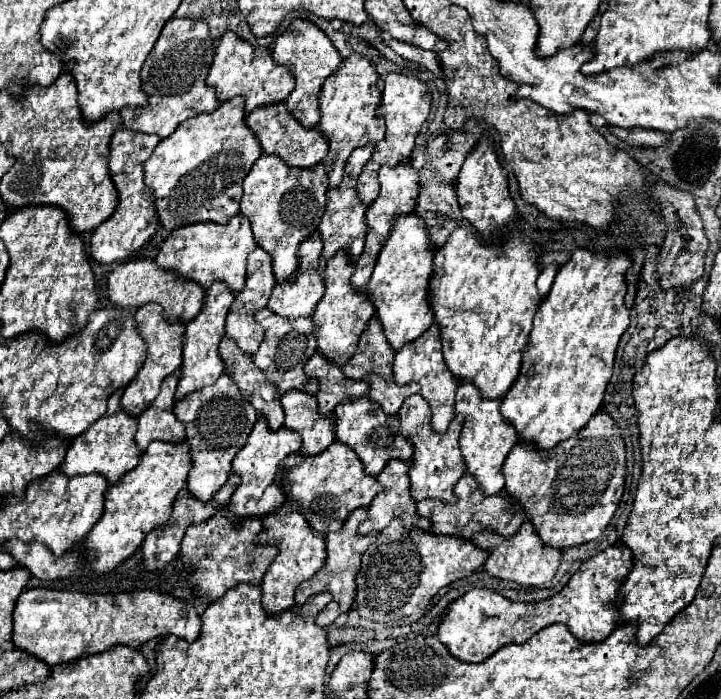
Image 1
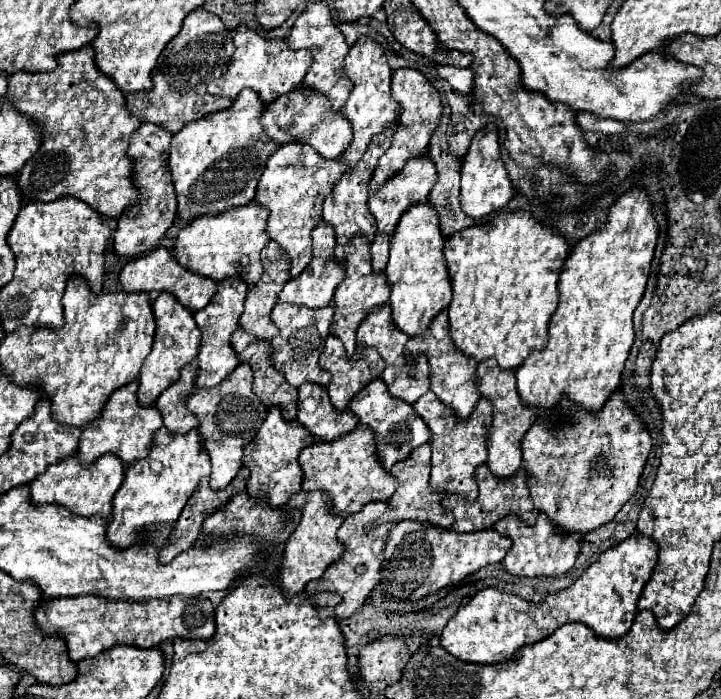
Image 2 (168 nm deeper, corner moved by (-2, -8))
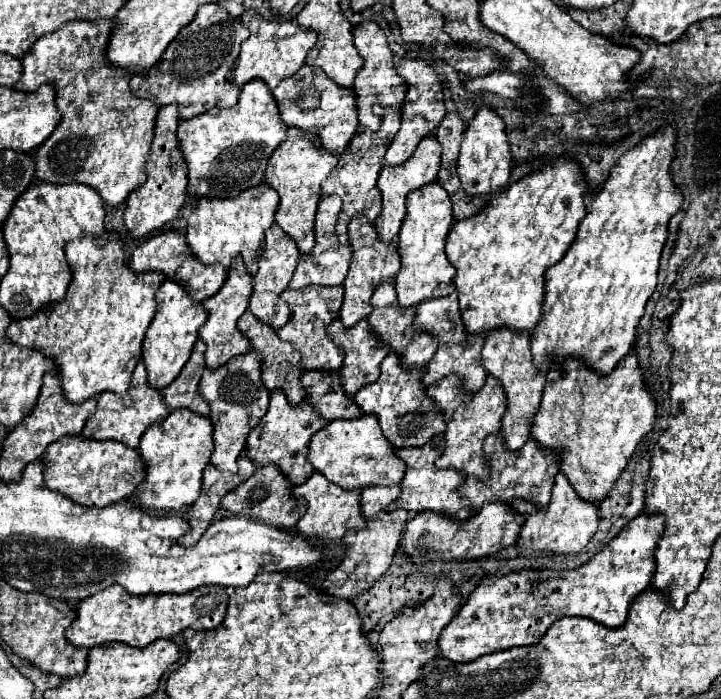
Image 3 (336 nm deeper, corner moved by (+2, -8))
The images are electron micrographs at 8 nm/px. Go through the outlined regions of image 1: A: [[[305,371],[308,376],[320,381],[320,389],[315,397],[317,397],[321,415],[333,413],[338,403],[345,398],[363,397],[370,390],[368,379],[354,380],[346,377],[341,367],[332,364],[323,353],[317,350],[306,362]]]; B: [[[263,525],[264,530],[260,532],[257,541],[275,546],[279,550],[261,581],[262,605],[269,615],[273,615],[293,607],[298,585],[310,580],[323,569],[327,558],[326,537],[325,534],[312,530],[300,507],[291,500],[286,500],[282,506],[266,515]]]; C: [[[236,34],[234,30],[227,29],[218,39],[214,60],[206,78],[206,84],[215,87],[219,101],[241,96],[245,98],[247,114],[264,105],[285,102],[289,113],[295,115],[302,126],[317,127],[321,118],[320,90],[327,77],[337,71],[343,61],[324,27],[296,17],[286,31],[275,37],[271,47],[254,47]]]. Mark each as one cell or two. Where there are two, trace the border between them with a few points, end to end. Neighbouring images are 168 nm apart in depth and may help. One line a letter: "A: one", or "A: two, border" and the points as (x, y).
A: one
B: one
C: two, border (271, 47), (272, 58), (280, 64), (287, 65), (293, 72), (294, 85), (285, 102)

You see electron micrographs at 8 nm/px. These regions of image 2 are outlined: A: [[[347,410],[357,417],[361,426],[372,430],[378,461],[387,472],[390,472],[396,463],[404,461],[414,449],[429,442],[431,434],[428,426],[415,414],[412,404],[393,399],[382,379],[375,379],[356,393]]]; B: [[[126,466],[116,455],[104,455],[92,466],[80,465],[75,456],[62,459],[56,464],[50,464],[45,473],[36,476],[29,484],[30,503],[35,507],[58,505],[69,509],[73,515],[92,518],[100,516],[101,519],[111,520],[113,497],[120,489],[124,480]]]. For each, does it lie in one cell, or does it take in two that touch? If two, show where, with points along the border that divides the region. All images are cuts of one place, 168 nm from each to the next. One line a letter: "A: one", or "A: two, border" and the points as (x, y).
A: one
B: one

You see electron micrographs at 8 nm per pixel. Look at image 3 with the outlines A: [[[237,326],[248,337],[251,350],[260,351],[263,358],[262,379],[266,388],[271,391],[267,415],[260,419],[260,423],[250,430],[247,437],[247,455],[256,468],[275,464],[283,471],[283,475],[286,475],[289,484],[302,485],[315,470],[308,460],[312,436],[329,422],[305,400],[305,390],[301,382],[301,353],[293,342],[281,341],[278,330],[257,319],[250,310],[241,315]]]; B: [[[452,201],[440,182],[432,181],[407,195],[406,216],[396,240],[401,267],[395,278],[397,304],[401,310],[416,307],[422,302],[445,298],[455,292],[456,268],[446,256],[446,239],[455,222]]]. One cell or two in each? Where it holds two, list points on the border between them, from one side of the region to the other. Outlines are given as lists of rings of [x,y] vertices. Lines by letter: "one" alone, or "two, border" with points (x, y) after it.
A: two, border (271, 392), (274, 388), (280, 388), (292, 405), (304, 400)
B: one

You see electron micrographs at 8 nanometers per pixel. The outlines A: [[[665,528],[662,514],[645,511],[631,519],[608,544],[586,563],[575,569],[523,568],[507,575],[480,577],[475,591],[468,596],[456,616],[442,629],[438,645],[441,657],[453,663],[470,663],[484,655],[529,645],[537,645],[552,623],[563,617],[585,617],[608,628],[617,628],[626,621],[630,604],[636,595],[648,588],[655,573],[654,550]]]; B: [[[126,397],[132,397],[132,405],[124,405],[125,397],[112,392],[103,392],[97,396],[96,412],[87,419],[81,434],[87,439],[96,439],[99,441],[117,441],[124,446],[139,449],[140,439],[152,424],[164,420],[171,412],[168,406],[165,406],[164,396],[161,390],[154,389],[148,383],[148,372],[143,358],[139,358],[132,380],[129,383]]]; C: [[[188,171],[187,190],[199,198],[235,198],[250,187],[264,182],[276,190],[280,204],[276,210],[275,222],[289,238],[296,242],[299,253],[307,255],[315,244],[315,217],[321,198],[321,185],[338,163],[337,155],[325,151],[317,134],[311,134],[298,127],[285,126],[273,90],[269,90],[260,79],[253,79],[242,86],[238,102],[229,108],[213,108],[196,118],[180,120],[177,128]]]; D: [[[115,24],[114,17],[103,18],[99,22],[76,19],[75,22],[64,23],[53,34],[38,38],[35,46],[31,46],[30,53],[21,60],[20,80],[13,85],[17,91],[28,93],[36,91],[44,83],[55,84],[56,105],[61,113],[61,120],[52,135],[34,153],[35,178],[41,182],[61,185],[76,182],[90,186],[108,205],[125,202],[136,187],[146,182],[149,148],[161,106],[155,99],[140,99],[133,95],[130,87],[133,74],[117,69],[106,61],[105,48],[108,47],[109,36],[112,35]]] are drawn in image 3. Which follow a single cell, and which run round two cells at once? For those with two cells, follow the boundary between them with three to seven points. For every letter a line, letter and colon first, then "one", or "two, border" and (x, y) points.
A: one
B: one
C: two, border (289, 127), (286, 130), (286, 138), (271, 153), (267, 160), (263, 176), (264, 181)
D: one

